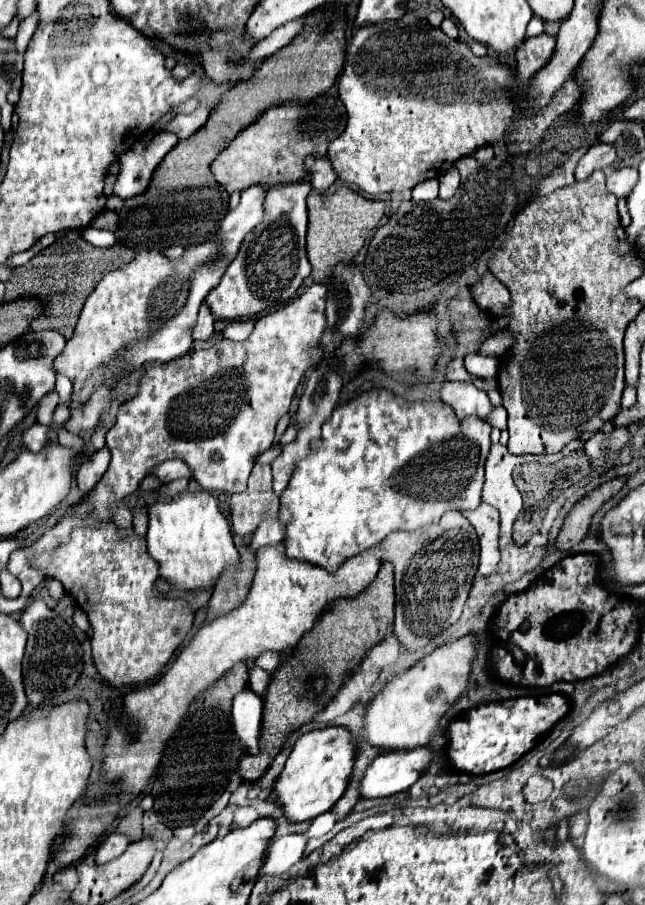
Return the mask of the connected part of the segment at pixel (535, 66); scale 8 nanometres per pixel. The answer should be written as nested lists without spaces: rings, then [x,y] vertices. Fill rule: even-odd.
[[[540,33],[536,37],[528,37],[518,49],[516,49],[516,73],[518,79],[528,83],[532,79],[532,75],[536,71],[540,71],[544,67],[544,63],[548,63],[550,55],[554,51],[554,37]]]

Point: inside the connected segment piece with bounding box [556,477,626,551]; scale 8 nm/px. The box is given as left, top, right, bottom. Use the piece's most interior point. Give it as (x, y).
(576, 526)

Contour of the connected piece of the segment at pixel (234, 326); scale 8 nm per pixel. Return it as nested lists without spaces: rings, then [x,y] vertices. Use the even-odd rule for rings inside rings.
[[[232,321],[232,323],[228,323],[228,327],[224,329],[222,335],[224,335],[224,339],[230,339],[230,341],[244,341],[252,333],[252,329],[254,329],[252,321]]]

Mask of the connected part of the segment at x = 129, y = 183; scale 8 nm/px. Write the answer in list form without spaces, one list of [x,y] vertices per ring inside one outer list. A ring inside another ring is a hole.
[[[160,133],[150,141],[150,145],[144,153],[126,151],[124,155],[120,155],[122,169],[120,169],[112,195],[120,197],[120,199],[130,199],[134,195],[140,195],[144,191],[144,187],[148,187],[158,163],[176,143],[178,143],[176,135]]]

